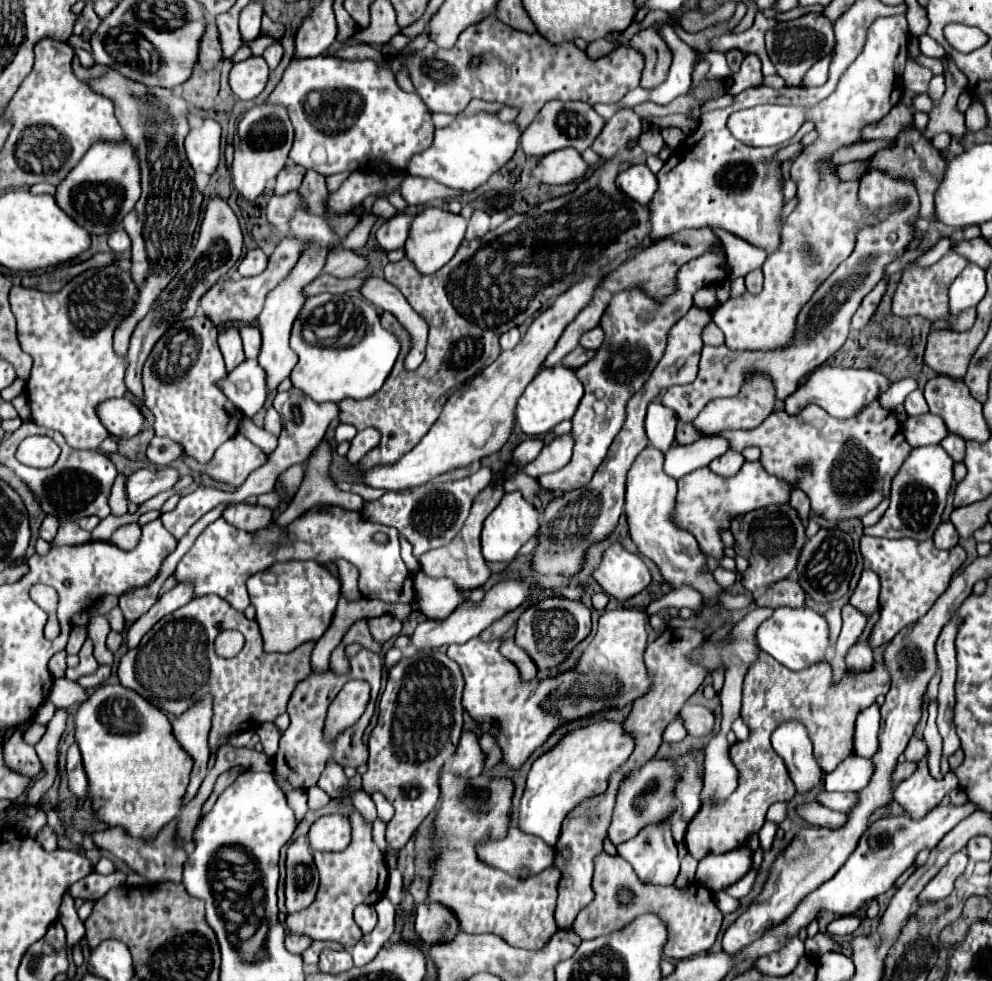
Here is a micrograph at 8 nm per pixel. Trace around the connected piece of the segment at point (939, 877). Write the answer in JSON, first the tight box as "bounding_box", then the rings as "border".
{"bounding_box":[918,852,968,906],"border":[[[956,852],[948,860],[948,864],[920,892],[918,906],[920,904],[928,904],[928,902],[936,902],[936,900],[944,900],[946,896],[950,896],[950,892],[954,890],[954,882],[964,872],[966,864],[968,864],[968,856],[964,852]]]}

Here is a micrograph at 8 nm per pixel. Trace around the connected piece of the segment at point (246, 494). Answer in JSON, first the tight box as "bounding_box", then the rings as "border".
{"bounding_box":[230,388,340,504],"border":[[[290,388],[288,392],[278,392],[276,398],[274,398],[274,408],[278,410],[278,414],[282,418],[282,434],[278,438],[278,448],[268,456],[266,464],[262,468],[258,468],[256,472],[252,472],[248,476],[248,480],[236,492],[230,492],[232,494],[230,504],[232,502],[246,502],[246,500],[252,500],[260,494],[272,492],[274,484],[276,484],[276,476],[280,476],[286,468],[290,468],[294,464],[306,462],[310,458],[312,450],[324,438],[328,424],[332,420],[336,420],[338,414],[340,414],[338,404],[328,404],[328,402],[318,404],[318,402],[314,402],[312,398],[308,398],[304,392],[300,392],[296,388]]]}

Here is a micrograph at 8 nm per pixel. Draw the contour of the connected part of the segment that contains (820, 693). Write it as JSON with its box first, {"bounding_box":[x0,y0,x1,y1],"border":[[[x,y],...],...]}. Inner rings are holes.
{"bounding_box":[684,652,890,860],"border":[[[760,652],[760,658],[752,664],[752,668],[748,670],[748,674],[744,678],[744,690],[742,690],[740,718],[750,728],[750,736],[746,740],[730,746],[730,760],[738,770],[738,788],[734,790],[734,794],[724,804],[702,806],[700,812],[690,820],[684,842],[686,842],[686,848],[692,854],[692,858],[702,860],[708,854],[724,854],[724,852],[730,852],[734,848],[740,848],[752,832],[758,832],[762,828],[766,812],[774,802],[786,802],[796,794],[794,782],[788,776],[784,762],[772,750],[770,737],[776,727],[788,722],[788,720],[802,722],[808,730],[810,740],[812,740],[816,762],[820,764],[820,768],[824,772],[832,772],[846,756],[850,756],[854,752],[854,740],[852,738],[854,738],[854,720],[856,720],[858,712],[862,708],[874,704],[878,694],[886,694],[888,688],[890,688],[890,676],[888,676],[886,668],[880,664],[874,664],[872,670],[868,670],[868,672],[860,672],[860,674],[848,672],[840,684],[834,684],[832,682],[832,666],[828,662],[818,662],[806,670],[792,672],[792,670],[784,668],[780,662],[776,662],[772,656]]]}

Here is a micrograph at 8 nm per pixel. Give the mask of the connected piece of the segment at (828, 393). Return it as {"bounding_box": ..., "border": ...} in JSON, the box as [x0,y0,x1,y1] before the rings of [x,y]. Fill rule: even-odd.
{"bounding_box":[786,366,888,418],"border":[[[820,366],[816,368],[808,380],[786,400],[786,412],[799,414],[808,404],[816,404],[824,408],[828,414],[836,418],[856,416],[862,408],[866,408],[876,396],[884,394],[888,388],[888,378],[872,372],[872,370],[856,370],[856,368],[840,368],[840,366]]]}

